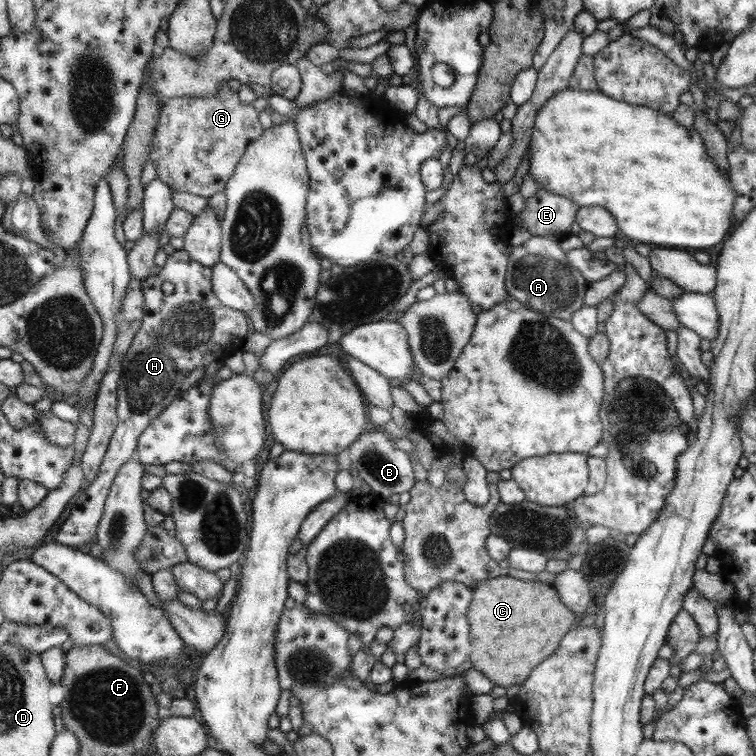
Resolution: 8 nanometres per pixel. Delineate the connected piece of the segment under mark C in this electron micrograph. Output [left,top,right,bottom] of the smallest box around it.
[467,574,573,688]

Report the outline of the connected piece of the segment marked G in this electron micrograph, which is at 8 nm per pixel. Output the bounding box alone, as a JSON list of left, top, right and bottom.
[147,81,263,199]

